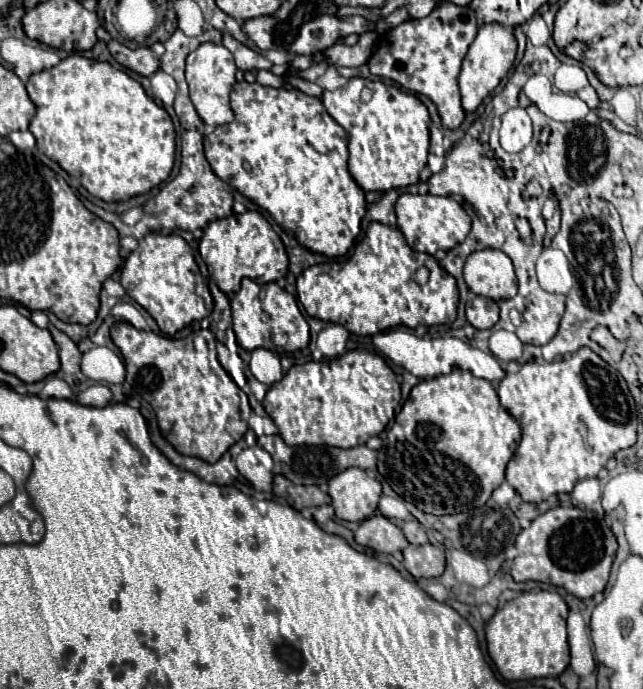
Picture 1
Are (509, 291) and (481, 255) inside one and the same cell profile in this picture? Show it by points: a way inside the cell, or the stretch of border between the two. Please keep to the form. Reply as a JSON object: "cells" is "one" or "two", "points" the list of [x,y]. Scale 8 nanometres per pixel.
{"cells":"one","points":[[496,263]]}

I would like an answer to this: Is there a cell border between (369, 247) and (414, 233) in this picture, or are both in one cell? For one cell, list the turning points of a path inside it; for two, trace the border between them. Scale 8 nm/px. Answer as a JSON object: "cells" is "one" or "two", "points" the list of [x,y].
{"cells":"two","points":[[397,227],[402,231],[408,246],[414,252],[431,254],[433,257],[436,257]]}

